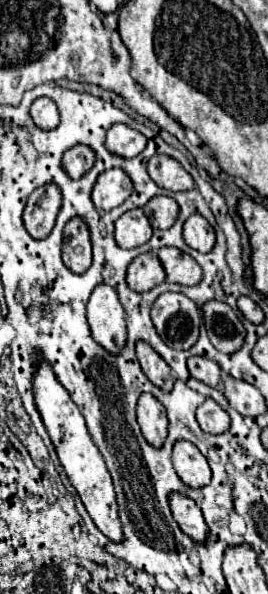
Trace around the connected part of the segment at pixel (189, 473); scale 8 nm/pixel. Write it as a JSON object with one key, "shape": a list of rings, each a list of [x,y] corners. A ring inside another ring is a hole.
{"shape":[[[175,441],[173,445],[173,467],[181,481],[189,487],[205,487],[211,479],[211,469],[203,453],[189,441]]]}

